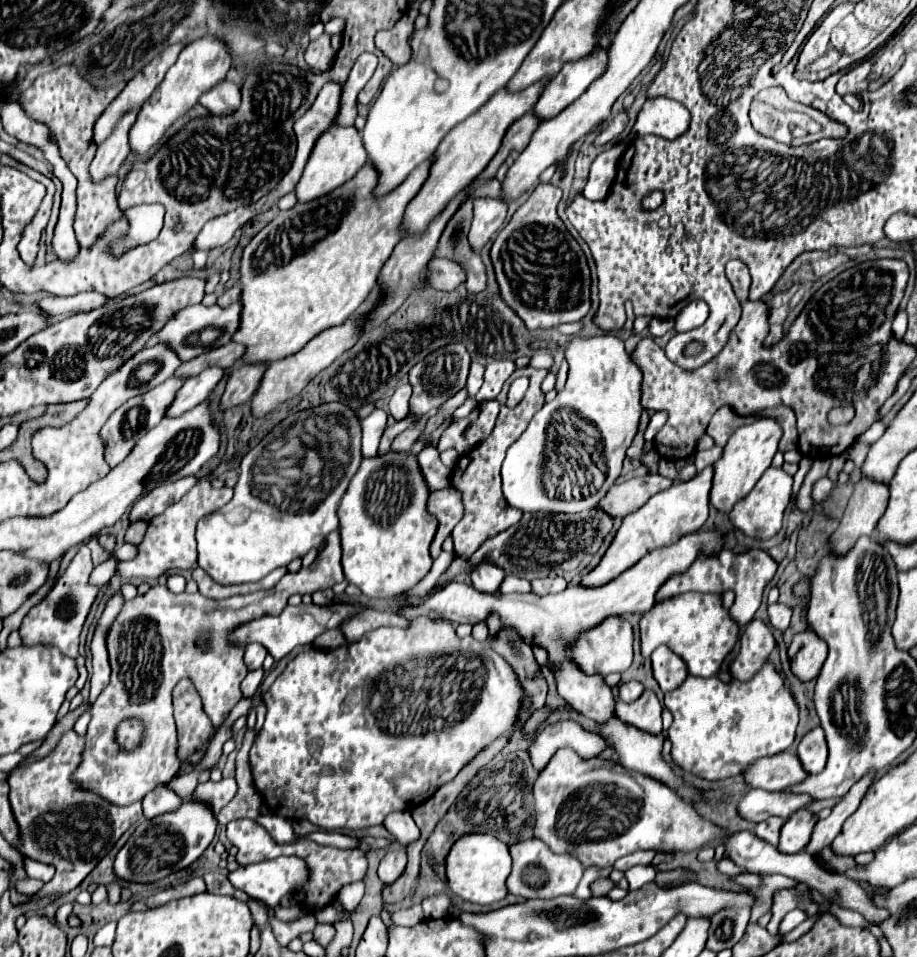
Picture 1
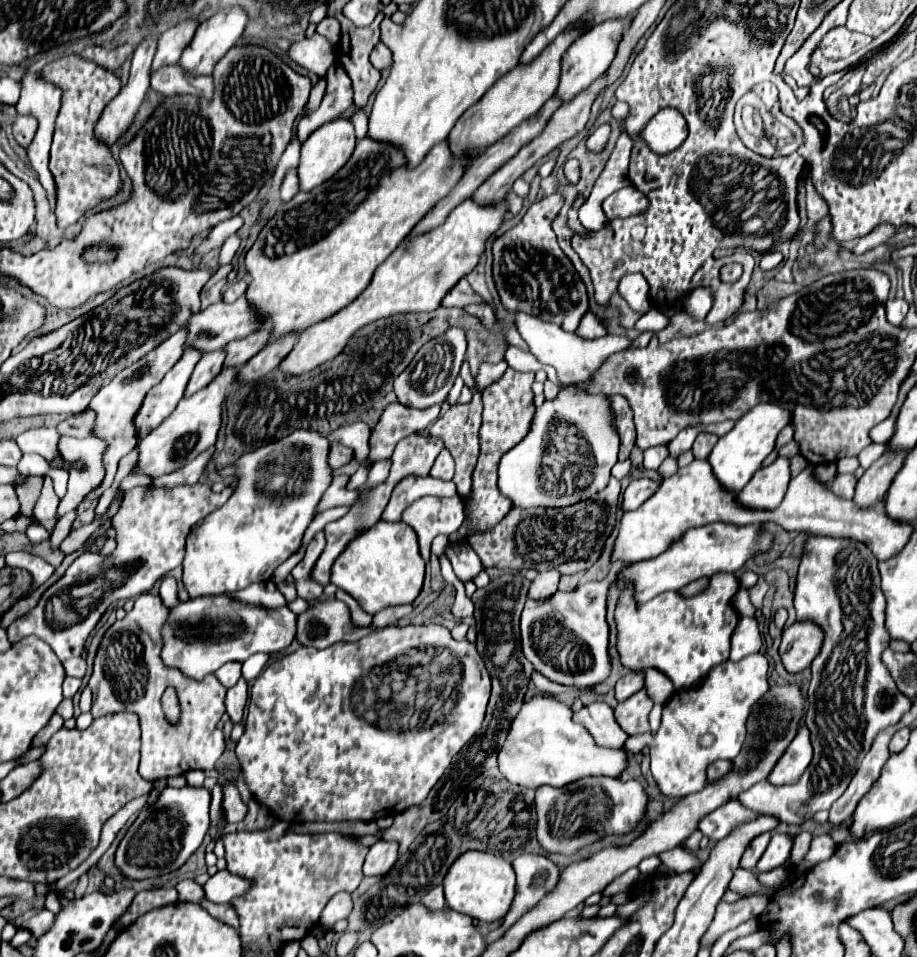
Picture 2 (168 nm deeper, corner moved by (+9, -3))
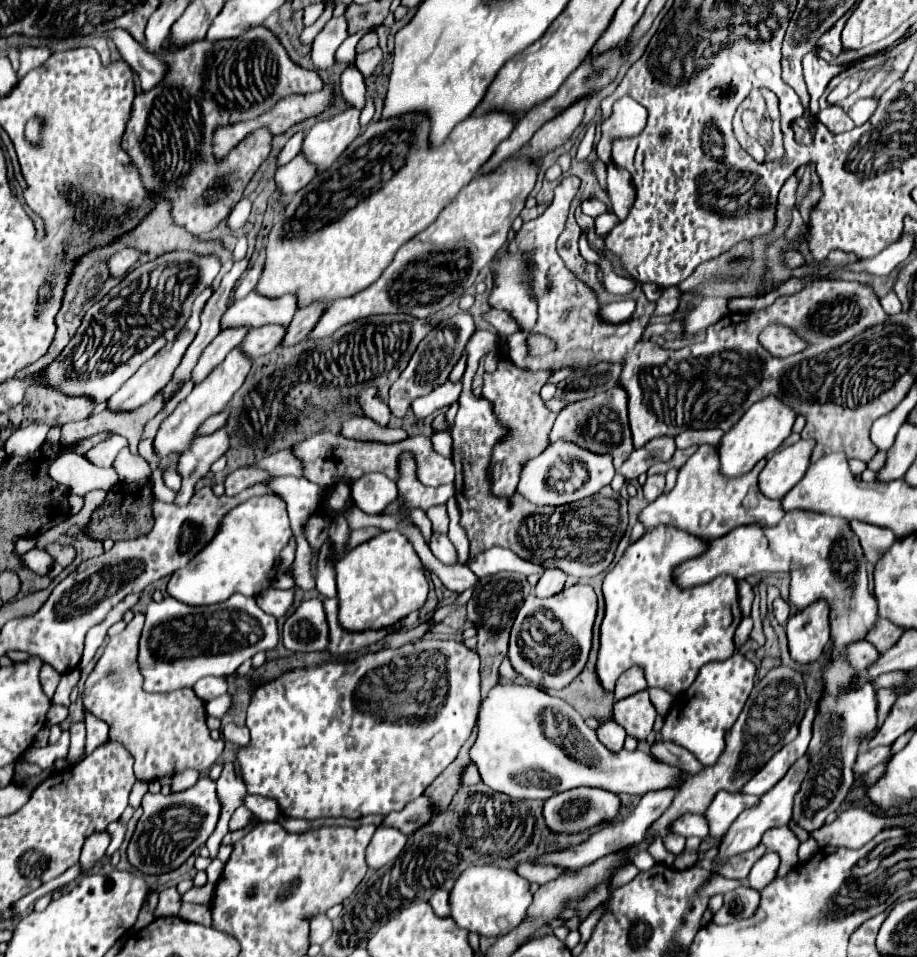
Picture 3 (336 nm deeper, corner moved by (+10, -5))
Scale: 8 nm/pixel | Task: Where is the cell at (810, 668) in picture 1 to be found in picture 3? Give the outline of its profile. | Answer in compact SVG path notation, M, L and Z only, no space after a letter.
M820 600L818 604L810 604L810 608L804 608L796 612L788 624L788 646L790 656L798 664L810 664L816 662L824 650L824 646L830 642L830 608L826 600Z

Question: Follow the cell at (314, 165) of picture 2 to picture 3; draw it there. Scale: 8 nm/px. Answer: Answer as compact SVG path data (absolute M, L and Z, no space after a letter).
M346 108L344 112L314 124L304 136L302 152L318 166L318 172L326 170L360 134L358 116L360 112L356 108Z

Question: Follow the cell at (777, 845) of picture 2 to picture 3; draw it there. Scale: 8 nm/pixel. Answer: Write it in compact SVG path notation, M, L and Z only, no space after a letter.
M774 852L764 854L764 856L754 864L754 868L750 870L750 874L748 874L748 886L754 888L754 890L758 890L758 892L764 890L764 888L776 878L778 866L780 866L778 854L774 854Z

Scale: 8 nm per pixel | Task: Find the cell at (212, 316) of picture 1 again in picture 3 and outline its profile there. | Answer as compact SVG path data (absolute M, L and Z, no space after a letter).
M252 290L246 298L234 300L226 314L222 316L222 328L250 326L260 328L266 324L288 326L298 310L298 298L294 294L284 294L280 298L264 298Z

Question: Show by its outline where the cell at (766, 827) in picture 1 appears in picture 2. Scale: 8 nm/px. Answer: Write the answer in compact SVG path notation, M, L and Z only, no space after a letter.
M771 832L767 834L759 834L759 838L753 838L751 844L747 846L747 850L743 852L743 858L741 858L741 868L747 868L747 870L753 870L761 858L761 854L765 852L767 844L771 840Z

